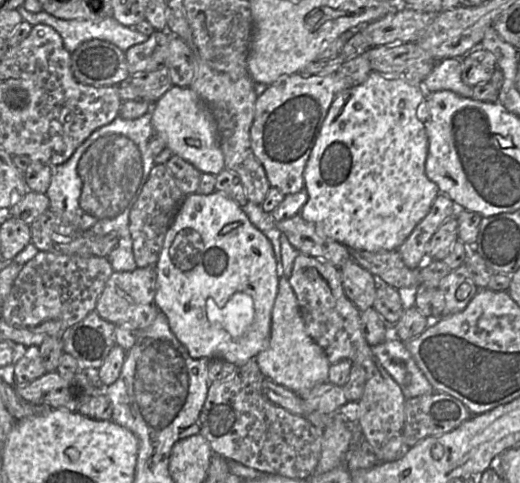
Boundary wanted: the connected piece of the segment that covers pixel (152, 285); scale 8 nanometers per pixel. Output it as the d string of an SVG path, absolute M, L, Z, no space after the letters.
M155 265L136 268L133 271L114 271L100 294L95 311L105 320L115 325L141 331L152 324L159 308L155 302L157 290L157 270Z

